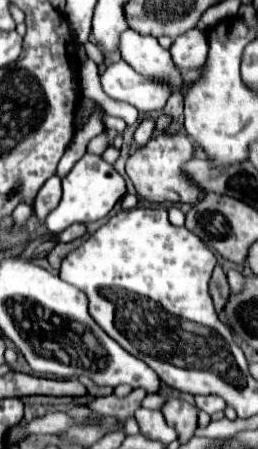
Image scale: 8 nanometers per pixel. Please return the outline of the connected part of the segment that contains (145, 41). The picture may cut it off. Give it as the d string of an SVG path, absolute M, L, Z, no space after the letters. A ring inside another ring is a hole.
M124 30L120 34L120 56L136 72L162 78L174 86L174 92L180 92L180 72L174 68L170 52L164 50L154 36L142 36L134 30Z

